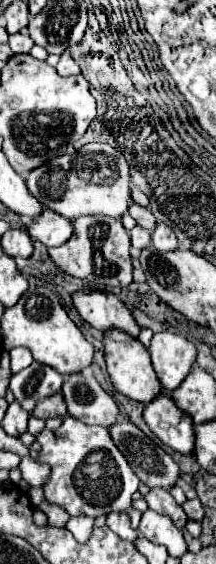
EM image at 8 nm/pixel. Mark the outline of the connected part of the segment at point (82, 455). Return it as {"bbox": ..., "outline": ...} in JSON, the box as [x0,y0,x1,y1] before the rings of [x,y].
{"bbox":[36,416,142,526],"outline":[[[66,416],[58,430],[42,430],[36,440],[42,446],[36,460],[52,466],[52,476],[48,476],[48,484],[44,484],[44,498],[48,504],[64,508],[70,516],[98,518],[110,512],[124,512],[130,516],[132,526],[138,526],[142,514],[132,508],[132,494],[138,490],[140,480],[128,466],[124,454],[112,444],[108,428],[88,426]]]}

